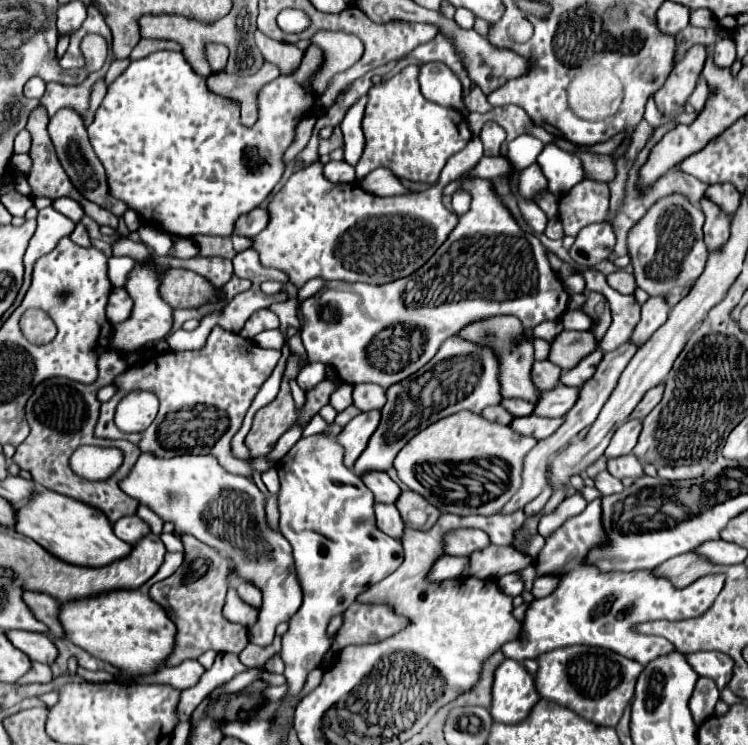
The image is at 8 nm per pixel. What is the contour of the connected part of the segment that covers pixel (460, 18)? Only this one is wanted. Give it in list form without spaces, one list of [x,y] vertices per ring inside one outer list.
[[[457,8],[455,10],[455,22],[459,22],[459,26],[463,28],[473,28],[473,14],[467,8]]]

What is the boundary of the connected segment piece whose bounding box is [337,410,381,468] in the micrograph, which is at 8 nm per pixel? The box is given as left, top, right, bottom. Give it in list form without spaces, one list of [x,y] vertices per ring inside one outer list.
[[[381,410],[361,412],[337,436],[339,442],[341,442],[341,446],[345,448],[347,468],[353,468],[353,464],[357,462],[357,458],[361,456],[361,452],[367,448],[367,442],[371,438],[371,434],[379,426],[379,420],[381,420]]]

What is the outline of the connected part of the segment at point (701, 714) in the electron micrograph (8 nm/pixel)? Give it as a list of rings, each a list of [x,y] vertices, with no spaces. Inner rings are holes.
[[[699,677],[695,684],[695,690],[691,694],[691,700],[689,700],[689,708],[691,708],[697,724],[705,722],[707,718],[714,715],[715,705],[719,698],[720,691],[715,682],[707,677]]]

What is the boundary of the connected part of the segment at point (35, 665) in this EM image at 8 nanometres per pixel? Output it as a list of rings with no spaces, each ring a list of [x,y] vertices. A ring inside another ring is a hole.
[[[31,662],[31,668],[29,672],[19,678],[17,684],[31,684],[31,682],[51,682],[53,680],[53,674],[49,670],[47,664],[41,664],[41,662]]]

